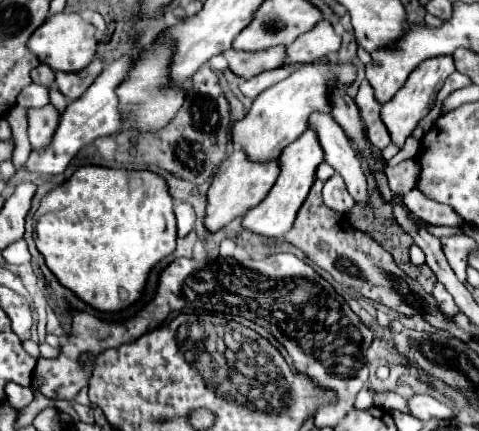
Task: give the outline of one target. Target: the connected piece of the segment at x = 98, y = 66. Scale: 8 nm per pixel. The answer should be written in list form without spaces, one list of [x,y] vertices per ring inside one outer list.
[[[95,59],[89,67],[85,67],[85,71],[79,71],[79,73],[63,73],[63,71],[55,71],[55,87],[69,99],[79,99],[87,89],[89,85],[97,79],[97,75],[101,73],[103,69],[103,63],[101,59]]]

